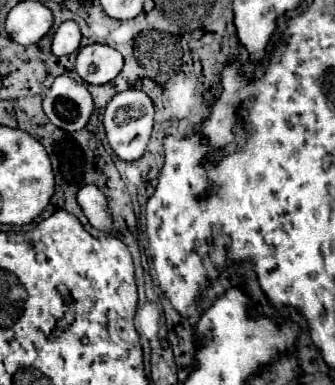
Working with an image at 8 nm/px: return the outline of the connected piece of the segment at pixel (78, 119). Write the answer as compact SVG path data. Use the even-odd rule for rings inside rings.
M58 76L42 100L42 108L54 126L64 132L76 132L86 126L94 104L86 84Z

